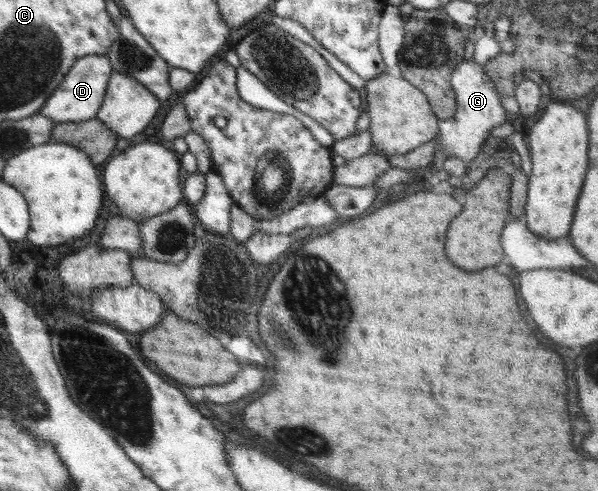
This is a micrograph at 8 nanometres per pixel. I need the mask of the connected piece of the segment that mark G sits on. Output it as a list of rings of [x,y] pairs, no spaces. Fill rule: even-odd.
[[[464,59],[452,72],[451,85],[455,92],[457,109],[454,116],[439,121],[439,132],[434,138],[436,140],[435,160],[429,166],[422,168],[423,173],[435,170],[439,162],[447,157],[461,158],[470,162],[480,152],[482,143],[490,136],[489,131],[505,122],[506,111],[501,105],[499,92],[483,66],[473,59]]]

